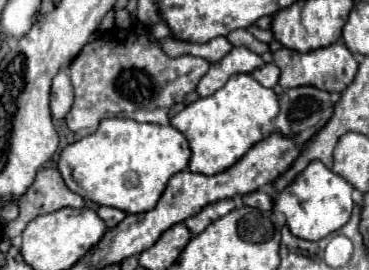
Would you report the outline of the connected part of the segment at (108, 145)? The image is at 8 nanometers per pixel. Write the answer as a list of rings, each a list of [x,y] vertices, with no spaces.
[[[103,119],[93,135],[67,145],[59,159],[59,173],[65,185],[97,205],[121,209],[125,213],[145,213],[155,207],[167,181],[187,169],[191,149],[187,139],[171,125],[139,123],[133,119]]]

